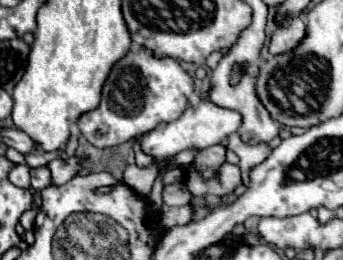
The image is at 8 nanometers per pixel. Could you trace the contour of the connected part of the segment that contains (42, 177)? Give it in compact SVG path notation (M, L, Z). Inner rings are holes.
M32 168L30 182L34 190L44 190L48 186L48 168Z

